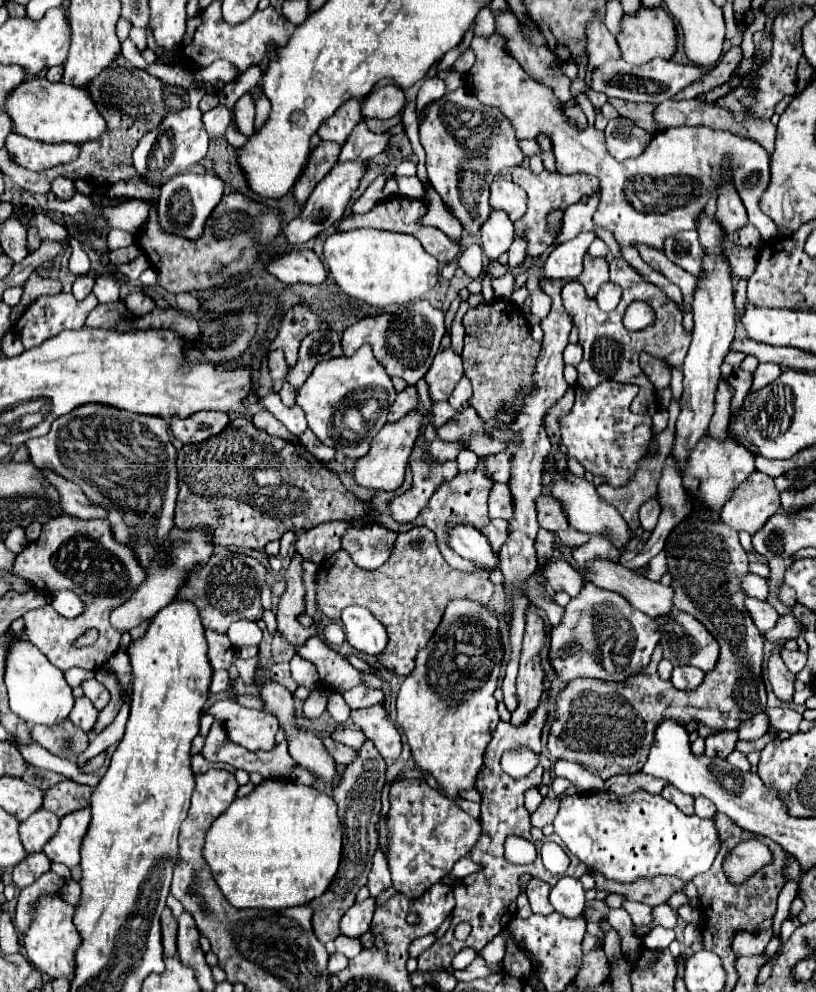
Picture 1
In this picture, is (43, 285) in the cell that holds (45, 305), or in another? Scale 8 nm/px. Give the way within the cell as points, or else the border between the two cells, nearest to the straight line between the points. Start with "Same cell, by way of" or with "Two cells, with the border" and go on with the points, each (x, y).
Two cells, with the border (13, 328), (26, 311), (26, 308), (34, 300), (43, 295), (56, 295), (63, 291)

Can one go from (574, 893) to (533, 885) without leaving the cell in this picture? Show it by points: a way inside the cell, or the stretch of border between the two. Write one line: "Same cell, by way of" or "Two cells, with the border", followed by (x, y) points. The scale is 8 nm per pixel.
Two cells, with the border (553, 887), (549, 895), (549, 901), (550, 904), (552, 904), (552, 906), (554, 907), (555, 911)

